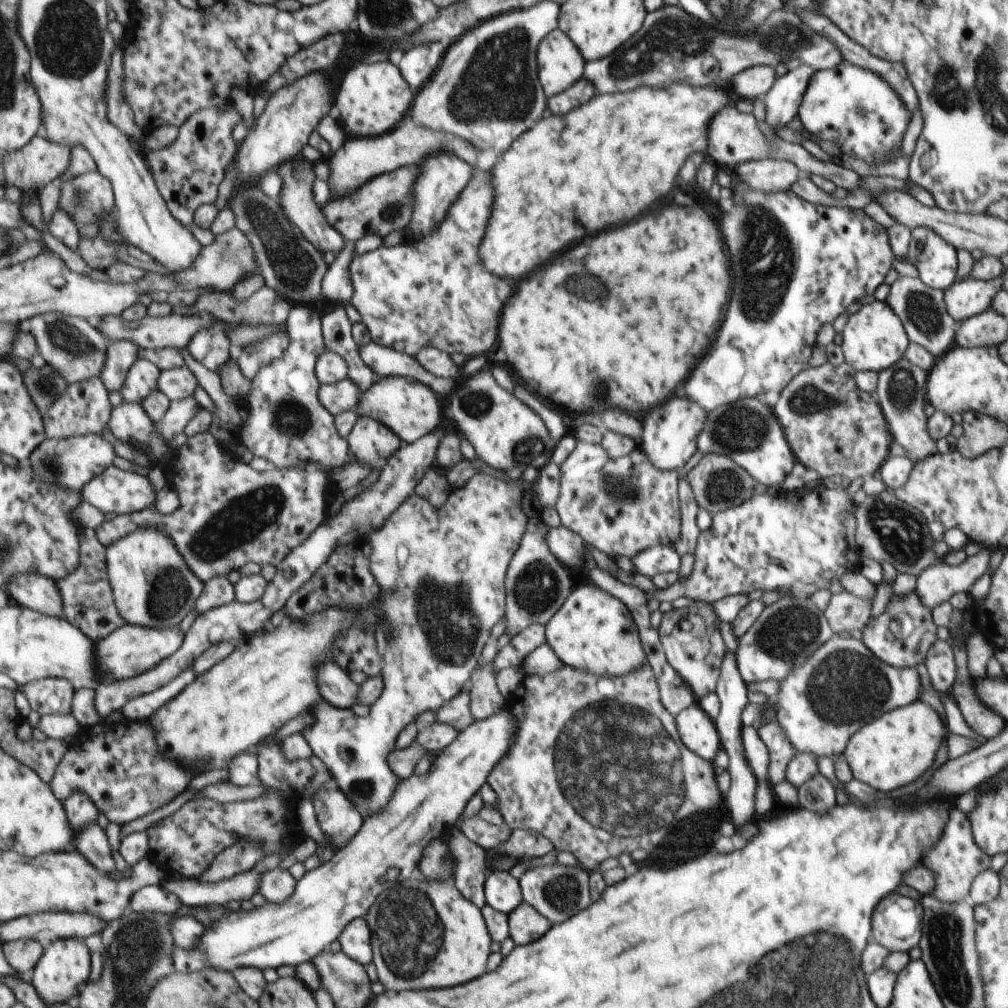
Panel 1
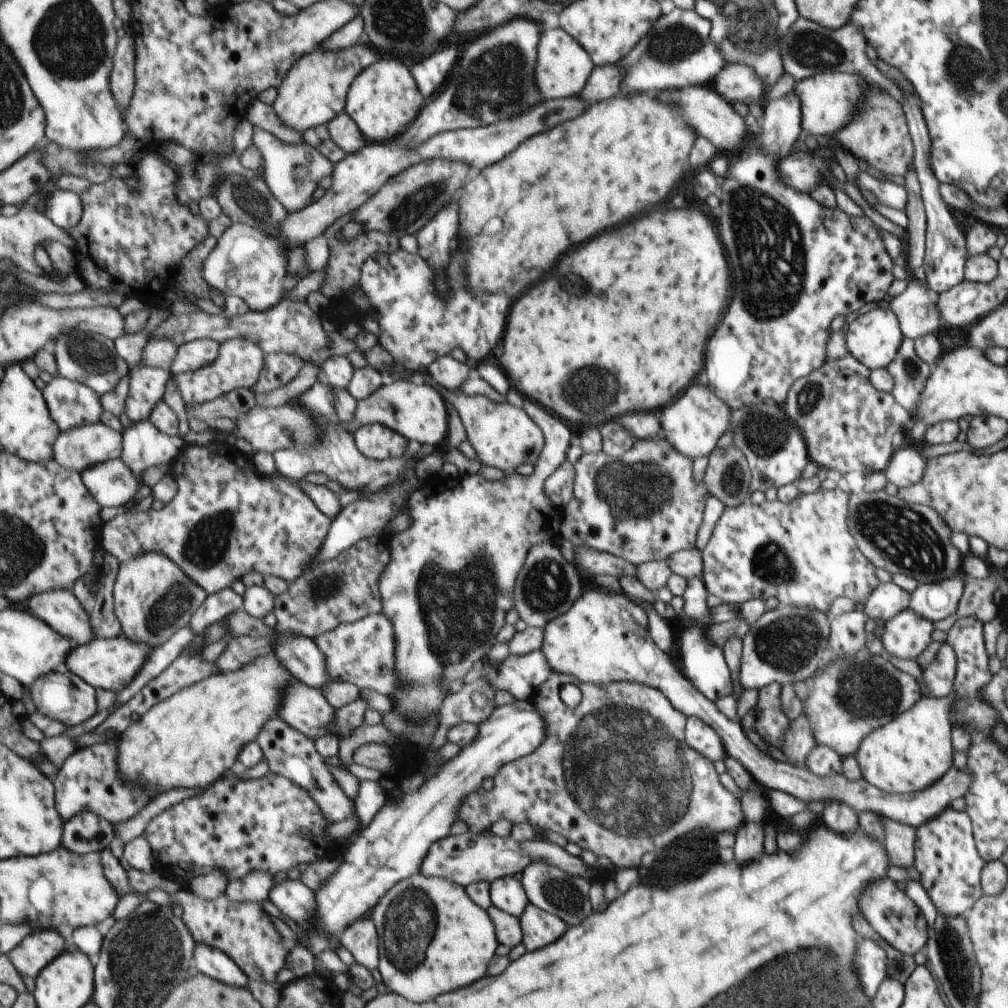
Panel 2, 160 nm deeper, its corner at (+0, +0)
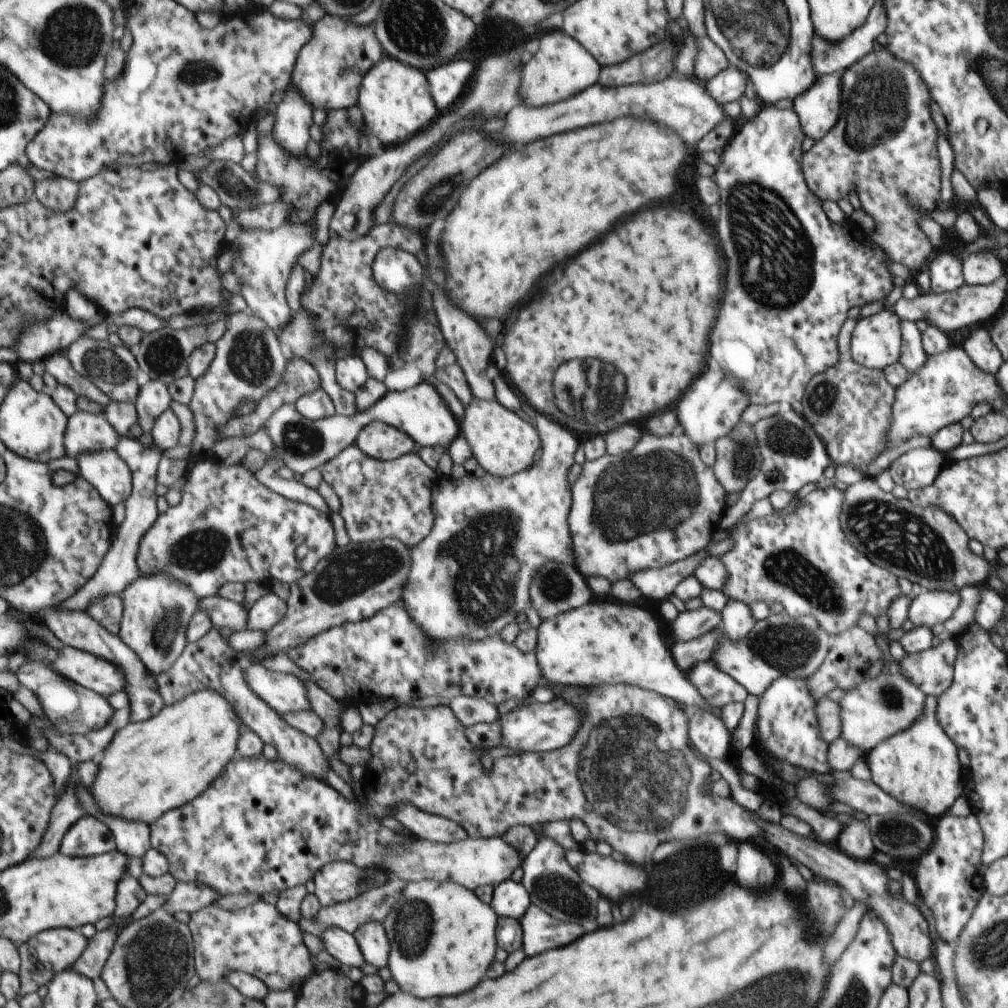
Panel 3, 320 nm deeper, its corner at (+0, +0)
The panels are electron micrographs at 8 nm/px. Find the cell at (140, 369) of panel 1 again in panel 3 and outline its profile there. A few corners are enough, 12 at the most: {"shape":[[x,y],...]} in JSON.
{"shape":[[149,380],[135,400],[145,448],[154,443],[153,427],[173,396],[161,381]]}

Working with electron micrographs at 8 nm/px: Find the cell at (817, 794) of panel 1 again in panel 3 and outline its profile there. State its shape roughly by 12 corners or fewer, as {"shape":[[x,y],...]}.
{"shape":[[851,822],[837,846],[851,858],[869,862],[872,838],[865,822]]}

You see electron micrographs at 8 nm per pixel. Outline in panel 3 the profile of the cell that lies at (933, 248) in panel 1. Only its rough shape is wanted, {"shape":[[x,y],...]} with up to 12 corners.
{"shape":[[942,252],[927,267],[931,293],[949,294],[964,284],[962,262]]}

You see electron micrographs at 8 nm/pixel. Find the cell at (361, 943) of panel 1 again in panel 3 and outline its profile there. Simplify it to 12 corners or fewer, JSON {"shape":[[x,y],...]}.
{"shape":[[382,922],[354,932],[367,963],[389,966],[392,942]]}

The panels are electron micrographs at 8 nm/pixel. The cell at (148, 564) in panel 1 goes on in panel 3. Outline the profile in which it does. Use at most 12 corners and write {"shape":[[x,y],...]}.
{"shape":[[163,573],[121,594],[118,635],[155,676],[183,654],[200,598]]}

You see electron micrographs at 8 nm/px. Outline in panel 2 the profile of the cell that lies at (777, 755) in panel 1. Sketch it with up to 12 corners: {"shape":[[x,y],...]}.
{"shape":[[805,713],[790,722],[779,749],[789,764],[804,766],[817,745]]}

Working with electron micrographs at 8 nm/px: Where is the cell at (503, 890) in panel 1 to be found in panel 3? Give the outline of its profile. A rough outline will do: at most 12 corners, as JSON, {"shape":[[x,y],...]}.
{"shape":[[511,878],[492,887],[489,906],[499,917],[520,920],[531,904]]}

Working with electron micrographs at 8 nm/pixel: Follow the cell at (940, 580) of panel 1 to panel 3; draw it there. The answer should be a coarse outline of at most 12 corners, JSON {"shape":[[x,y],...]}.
{"shape":[[926,590],[910,600],[915,627],[941,624],[958,593]]}

